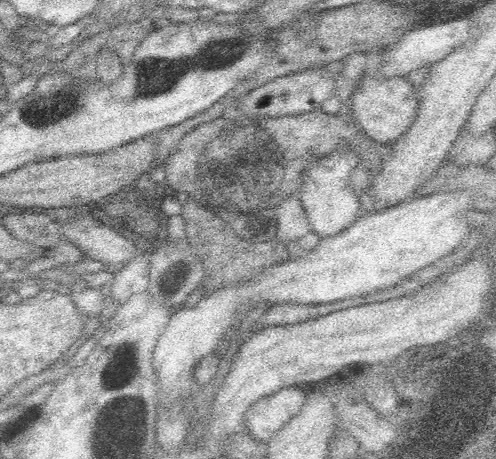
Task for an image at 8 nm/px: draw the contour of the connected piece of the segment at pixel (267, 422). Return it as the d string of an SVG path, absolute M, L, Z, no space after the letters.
M284 388L268 398L260 398L260 402L252 404L252 410L244 414L244 424L248 432L256 440L272 438L298 410L304 406L306 396L300 388Z

